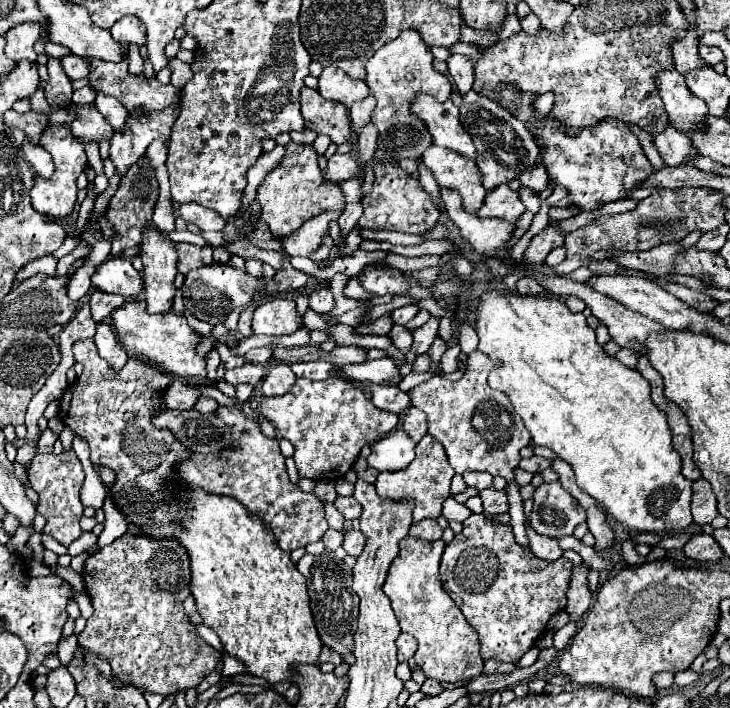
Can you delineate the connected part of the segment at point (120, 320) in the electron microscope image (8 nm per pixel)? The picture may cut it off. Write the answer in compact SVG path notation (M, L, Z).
M130 301L124 307L116 309L112 315L112 325L118 331L118 337L130 357L142 357L148 361L156 361L158 365L166 367L170 373L178 377L206 377L206 355L198 355L198 345L204 337L200 337L188 323L184 315L174 311L150 315L146 311L144 301Z

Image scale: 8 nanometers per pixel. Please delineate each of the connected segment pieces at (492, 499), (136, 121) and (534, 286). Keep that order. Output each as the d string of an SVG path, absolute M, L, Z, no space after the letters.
M494 487L484 489L478 493L482 497L482 507L484 507L484 515L500 515L508 511L508 499L506 499L506 491L496 491Z
M180 103L166 107L166 111L154 111L154 115L128 115L124 131L114 131L110 139L110 159L120 175L146 155L146 149L154 139L170 133L172 123L178 119L178 111Z
M522 277L522 279L516 283L516 291L518 291L520 295L532 295L532 297L538 297L538 295L546 297L546 295L548 295L548 293L538 285L538 281L532 279L532 277Z

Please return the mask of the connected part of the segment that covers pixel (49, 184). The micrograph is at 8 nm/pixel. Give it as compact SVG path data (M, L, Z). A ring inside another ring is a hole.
M48 125L42 135L40 135L40 147L46 149L52 155L54 161L54 173L50 179L42 179L42 177L34 177L34 187L30 191L32 195L32 207L38 213L50 215L52 219L62 219L66 215L72 213L74 203L76 203L76 179L78 175L86 169L86 153L84 153L84 145L80 139L74 139L74 135L70 135L70 131L66 131L66 125Z

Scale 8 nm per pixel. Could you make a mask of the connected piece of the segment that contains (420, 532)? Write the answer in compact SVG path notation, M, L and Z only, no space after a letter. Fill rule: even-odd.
M424 519L422 523L412 523L408 535L418 537L418 539L426 539L426 541L436 541L442 537L442 527L434 519Z

